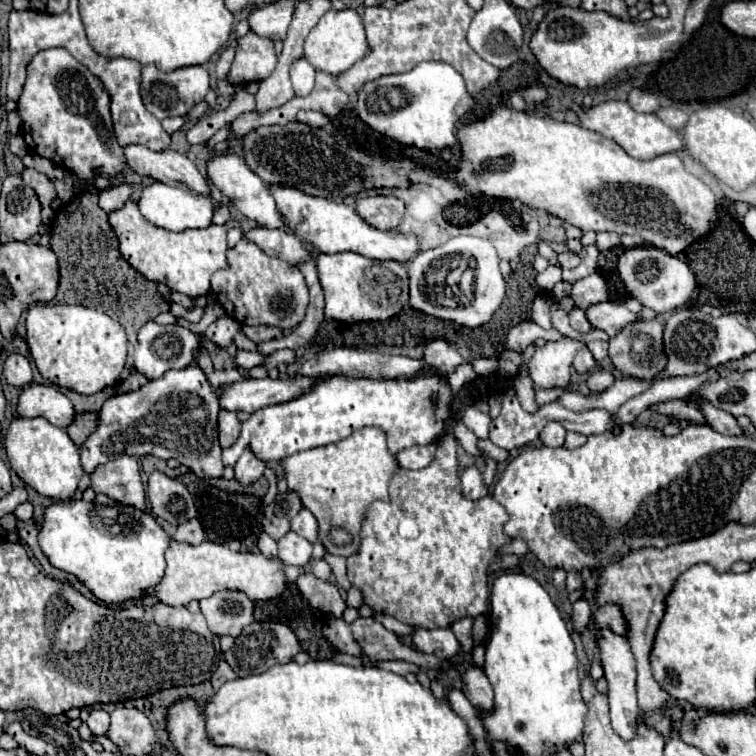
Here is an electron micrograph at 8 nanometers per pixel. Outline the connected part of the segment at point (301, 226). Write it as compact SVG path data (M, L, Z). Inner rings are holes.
M268 186L272 192L276 206L288 226L302 238L314 244L316 250L324 254L336 254L336 252L356 252L372 260L396 260L396 262L410 262L420 252L420 238L416 234L402 234L394 230L376 230L374 226L368 226L352 206L336 204L326 198L308 196L294 188L284 186Z

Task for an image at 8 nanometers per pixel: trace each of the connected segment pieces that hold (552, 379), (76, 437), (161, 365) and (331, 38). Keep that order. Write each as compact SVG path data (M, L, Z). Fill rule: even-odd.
M562 338L558 342L546 342L542 348L536 348L528 362L528 374L534 382L534 390L568 386L572 376L572 358L580 346L586 344L580 340Z
M96 412L76 414L76 418L66 428L68 436L72 438L72 442L74 444L82 444L88 438L88 434L96 428L96 420L98 420L98 414Z
M146 322L138 332L138 342L134 346L134 368L146 374L150 380L164 376L168 370L182 370L192 362L192 350L198 346L198 338L176 324L162 326L154 322Z
M352 8L326 12L304 40L304 58L316 70L322 70L322 72L332 74L332 76L338 76L344 70L348 70L354 62L364 58L366 52L368 52L366 32L364 32L360 16Z

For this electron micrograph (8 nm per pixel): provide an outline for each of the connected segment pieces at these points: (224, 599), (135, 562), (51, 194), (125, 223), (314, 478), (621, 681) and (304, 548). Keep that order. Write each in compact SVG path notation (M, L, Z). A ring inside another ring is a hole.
M238 590L218 592L206 600L200 600L200 610L208 622L208 628L216 636L228 634L236 638L242 628L254 620L252 600Z
M96 494L94 502L66 500L46 506L38 534L38 544L48 562L74 574L98 600L108 604L140 598L148 586L162 580L168 542L168 534L150 512L118 504L104 494Z
M26 168L22 172L22 180L34 188L34 192L38 194L40 198L40 204L42 204L42 222L44 224L50 224L52 218L54 218L54 210L50 208L50 202L56 198L56 192L54 192L54 186L50 184L48 176L38 172L38 170L32 170L32 168Z
M126 200L120 210L108 214L108 222L112 230L116 230L120 252L128 260L132 268L136 268L142 276L152 282L166 282L172 290L186 294L190 298L206 296L210 292L210 276L226 268L226 226L208 226L204 230L182 230L172 232L158 226L152 226L136 206L134 200Z
M360 428L340 442L320 446L320 448L310 448L282 460L282 472L288 482L288 488L298 494L302 506L308 508L318 520L318 526L320 526L318 542L326 548L326 552L344 556L344 558L358 550L360 522L366 506L372 500L388 500L388 482L396 470L398 470L396 458L386 448L386 436L380 428Z
M610 628L596 630L596 644L600 650L600 660L604 668L604 676L608 680L608 702L610 702L610 718L614 732L624 738L632 740L636 734L636 716L638 716L638 704L636 704L636 662L632 658L632 650L628 646L628 640Z
M288 532L284 538L278 540L278 558L284 564L302 568L312 558L312 544L306 538L302 538L300 534Z

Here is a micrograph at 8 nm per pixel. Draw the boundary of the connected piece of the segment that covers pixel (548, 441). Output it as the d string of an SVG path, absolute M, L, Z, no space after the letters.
M548 422L544 426L544 430L540 432L540 440L546 444L546 446L552 446L552 448L558 448L565 442L564 426L560 422Z

